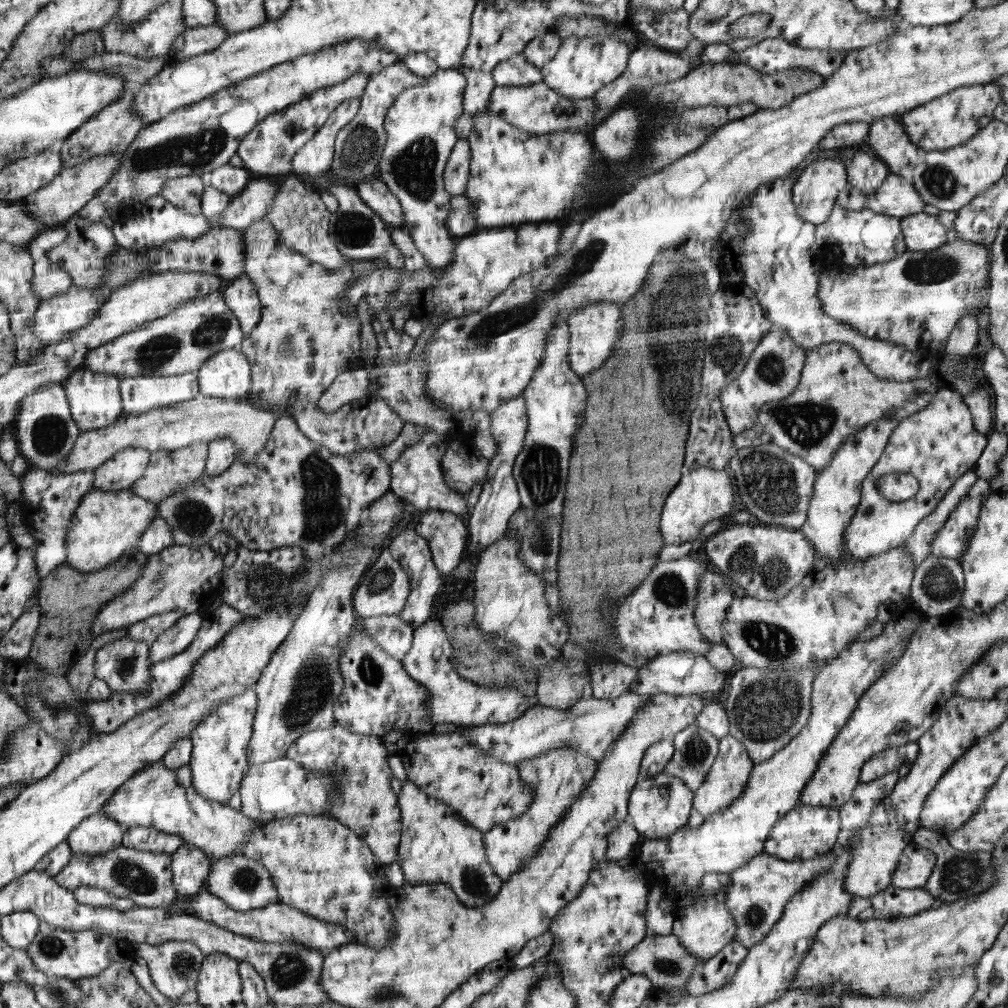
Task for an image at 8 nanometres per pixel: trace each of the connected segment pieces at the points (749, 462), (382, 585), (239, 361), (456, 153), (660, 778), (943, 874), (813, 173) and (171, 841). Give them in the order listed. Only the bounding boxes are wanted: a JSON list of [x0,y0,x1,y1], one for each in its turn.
[[729,443,817,530],[355,547,412,618],[198,348,250,400],[443,139,472,196],[628,772,692,839],[913,824,998,904],[791,159,847,226],[123,826,184,854]]

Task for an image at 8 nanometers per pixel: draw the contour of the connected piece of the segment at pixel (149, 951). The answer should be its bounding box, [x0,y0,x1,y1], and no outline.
[130,941,204,1000]

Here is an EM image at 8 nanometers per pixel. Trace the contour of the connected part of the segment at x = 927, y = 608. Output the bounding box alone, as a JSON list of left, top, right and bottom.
[909,554,964,617]

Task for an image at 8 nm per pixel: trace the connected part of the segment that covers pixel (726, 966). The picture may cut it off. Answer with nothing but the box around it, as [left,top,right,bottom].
[686,940,749,996]

